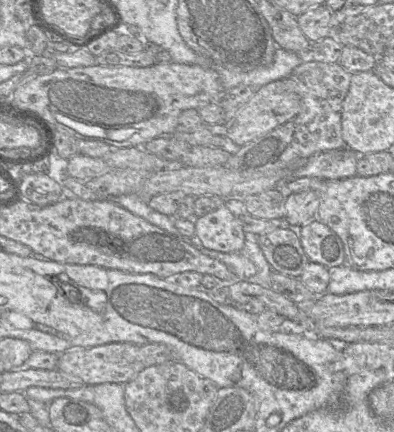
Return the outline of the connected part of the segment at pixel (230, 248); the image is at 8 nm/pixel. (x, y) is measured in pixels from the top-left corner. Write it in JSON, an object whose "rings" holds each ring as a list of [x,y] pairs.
{"rings":[[[224,205],[203,216],[194,217],[195,237],[199,245],[222,253],[241,252],[245,231],[233,208]]]}

